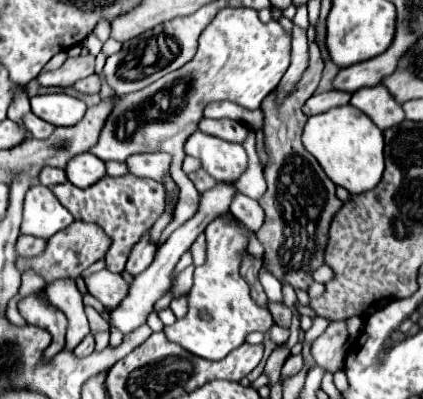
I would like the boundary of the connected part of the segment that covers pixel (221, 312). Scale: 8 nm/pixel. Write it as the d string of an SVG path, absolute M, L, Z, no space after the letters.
M217 217L207 225L205 237L207 259L201 267L195 267L193 287L187 293L187 315L175 321L171 327L163 327L163 333L169 341L179 343L189 353L195 353L197 357L209 361L219 361L229 355L229 351L243 345L249 333L267 333L273 325L273 317L251 297L249 285L239 275L241 251L247 247L247 237L243 235L243 229L239 229L227 217Z

